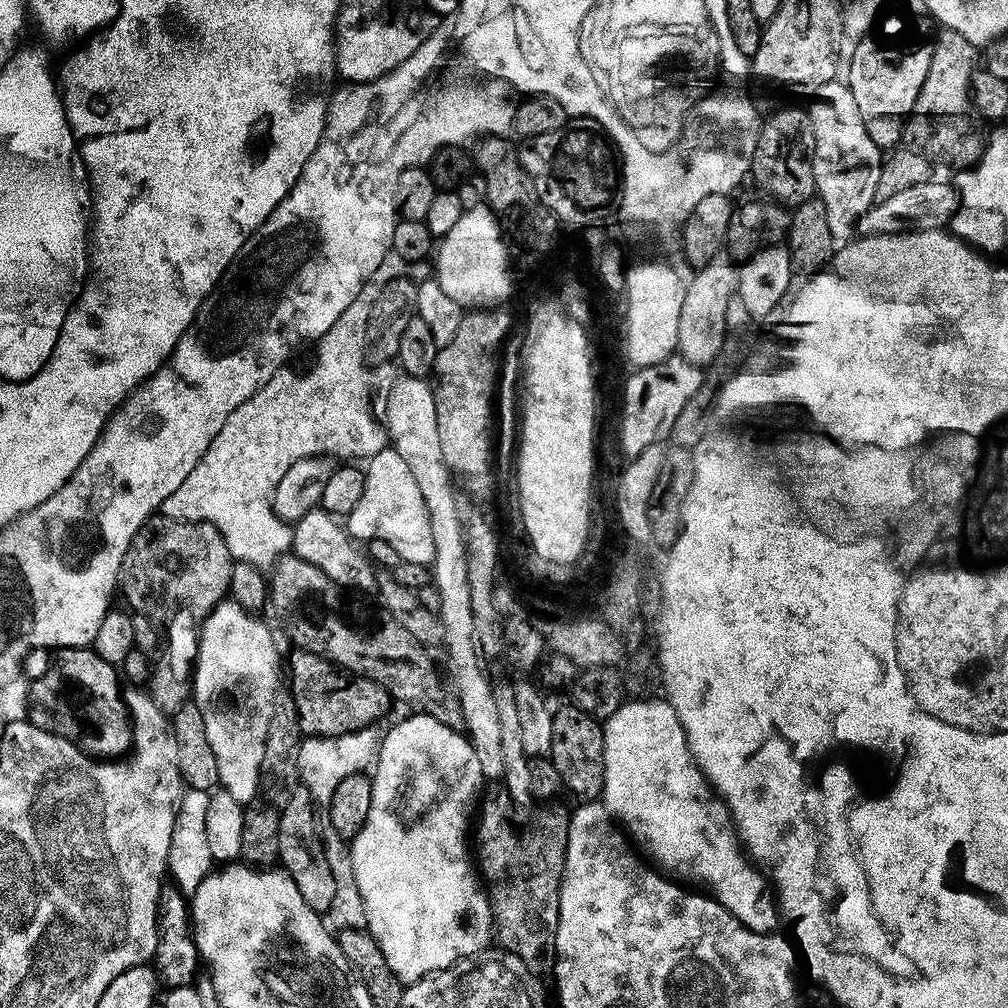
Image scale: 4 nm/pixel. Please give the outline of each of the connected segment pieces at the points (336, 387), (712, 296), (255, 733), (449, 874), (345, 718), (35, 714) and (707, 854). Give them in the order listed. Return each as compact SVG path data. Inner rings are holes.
M394 251L383 256L378 269L369 276L361 297L357 297L342 312L341 318L317 341L316 361L309 372L301 376L272 376L263 388L252 395L214 434L214 442L202 454L198 466L186 474L186 482L166 498L162 505L163 515L175 520L189 520L195 524L212 524L222 534L233 561L244 560L257 566L271 565L278 557L293 547L294 528L282 521L272 511L272 495L282 482L282 474L294 466L294 462L308 456L323 457L324 452L345 452L348 456L371 458L389 447L386 408L389 405L390 390L398 382L397 367L389 361L381 361L378 368L367 368L366 346L369 347L368 312L369 301L386 282L399 279L405 272L406 262Z
M717 258L709 264L695 269L696 277L687 281L682 310L678 314L678 338L676 347L679 355L691 364L710 366L723 348L726 333L726 302L730 294L736 291L738 268L731 259ZM724 259L724 260L723 260Z
M231 598L221 600L217 604L216 610L204 619L204 623L198 633L196 663L194 665L194 675L192 676L192 696L198 706L198 710L202 710L202 719L206 721L206 738L210 742L210 750L214 750L214 758L218 762L219 787L228 792L230 798L234 798L242 805L248 804L250 798L254 798L254 794L258 790L258 774L262 766L262 750L266 746L266 730L270 730L270 714L274 710L278 699L276 687L280 684L280 668L282 672L282 660L280 664L280 656L276 653L276 644L268 637L268 628L259 620L260 618L259 615L248 612Z
M412 714L401 724L396 724L388 733L383 733L378 744L378 755L374 761L372 777L372 801L370 802L370 814L357 836L353 836L350 847L353 858L354 880L357 882L358 894L362 898L368 923L367 931L378 942L382 954L386 954L386 962L390 962L390 970L401 982L420 980L432 972L448 968L464 956L472 956L475 952L485 951L492 932L492 909L488 907L488 898L481 881L478 879L477 869L474 867L473 857L470 855L470 825L474 820L474 809L477 807L476 795L480 787L486 784L486 778L482 774L482 766L478 763L478 754L474 754L474 746L463 731L446 726L438 722L433 716Z
M293 651L292 661L286 668L292 671L290 698L296 703L298 726L305 737L341 736L373 727L388 712L388 691L378 682L357 676L347 668L331 664L309 652Z
M52 666L28 685L27 719L34 726L38 726L50 734L58 734L75 744L83 745L84 740L96 744L104 736L106 723L112 726L127 725L130 720L130 713L128 703L125 700L120 704L120 712L115 712L116 716L110 716L106 721L103 716L98 714L97 706L90 706L90 694L94 694L94 691L86 689L82 684L74 682L62 674L59 667Z
M652 698L629 699L627 701L629 704L621 703L613 715L603 721L604 807L623 825L627 835L648 851L647 859L661 873L703 890L750 930L765 934L775 933L776 923L779 925L782 917L773 897L767 896L770 888L766 883L765 873L763 876L756 869L759 867L746 855L740 838L736 835L736 826L732 823L728 805L720 799L716 789L704 777L704 771L696 765L696 759L688 748L688 739L682 730L678 714L667 699L650 699Z

